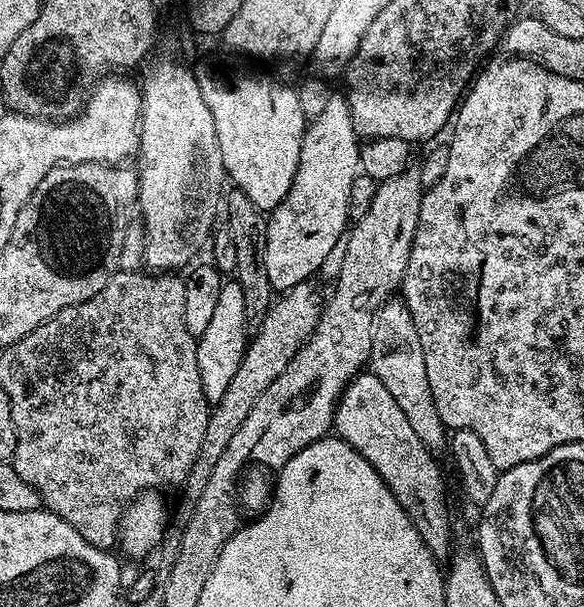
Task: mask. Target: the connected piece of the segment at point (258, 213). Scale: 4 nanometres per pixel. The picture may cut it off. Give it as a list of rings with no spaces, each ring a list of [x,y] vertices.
[[[236,188],[228,191],[223,202],[223,218],[231,232],[231,240],[235,243],[235,281],[243,288],[243,301],[247,308],[247,320],[250,327],[258,328],[263,324],[270,306],[275,301],[275,291],[271,280],[267,280],[267,264],[263,264],[263,252],[267,252],[266,211],[260,210],[242,190]]]

